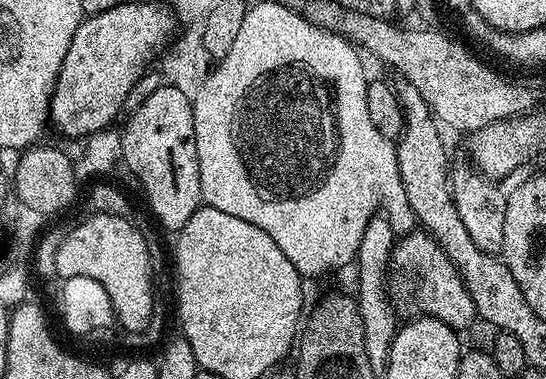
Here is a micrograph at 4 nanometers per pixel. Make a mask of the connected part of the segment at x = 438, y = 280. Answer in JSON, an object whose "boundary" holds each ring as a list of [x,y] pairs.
{"boundary":[[[415,230],[408,235],[401,235],[395,241],[390,267],[390,288],[400,295],[400,300],[408,304],[412,314],[433,316],[457,330],[468,328],[477,323],[478,317],[473,298],[462,282],[460,272],[450,262],[450,258],[438,246],[433,236],[424,230]]]}

